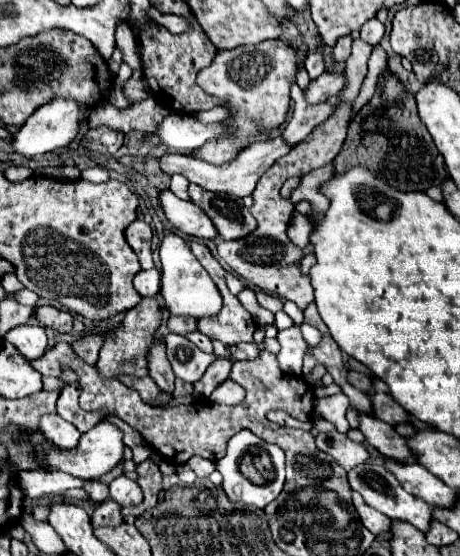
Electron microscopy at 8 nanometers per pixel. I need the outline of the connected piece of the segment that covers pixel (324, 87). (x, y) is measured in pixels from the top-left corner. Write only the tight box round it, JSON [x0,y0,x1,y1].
[303,73,345,105]

